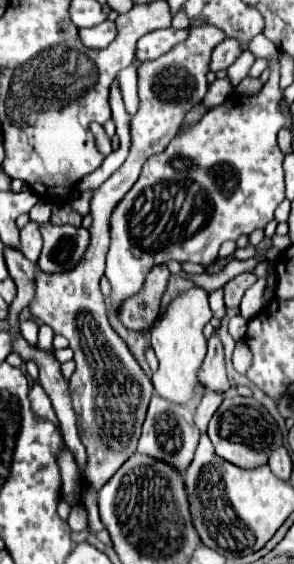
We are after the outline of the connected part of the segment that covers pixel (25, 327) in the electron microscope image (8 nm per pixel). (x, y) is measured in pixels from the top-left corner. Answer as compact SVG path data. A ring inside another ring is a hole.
M22 321L20 323L20 333L24 339L28 339L30 345L36 345L36 337L38 337L38 325L34 321Z

